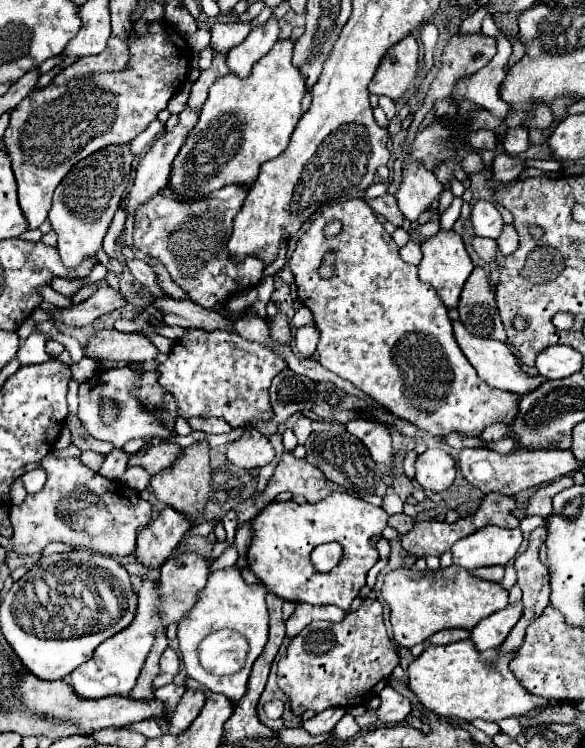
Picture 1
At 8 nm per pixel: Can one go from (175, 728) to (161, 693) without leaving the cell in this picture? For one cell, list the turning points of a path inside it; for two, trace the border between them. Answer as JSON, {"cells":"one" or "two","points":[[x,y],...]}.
{"cells":"two","points":[[169,719],[171,719],[175,707],[180,703],[180,700],[182,699],[182,696],[184,695],[186,688]]}

